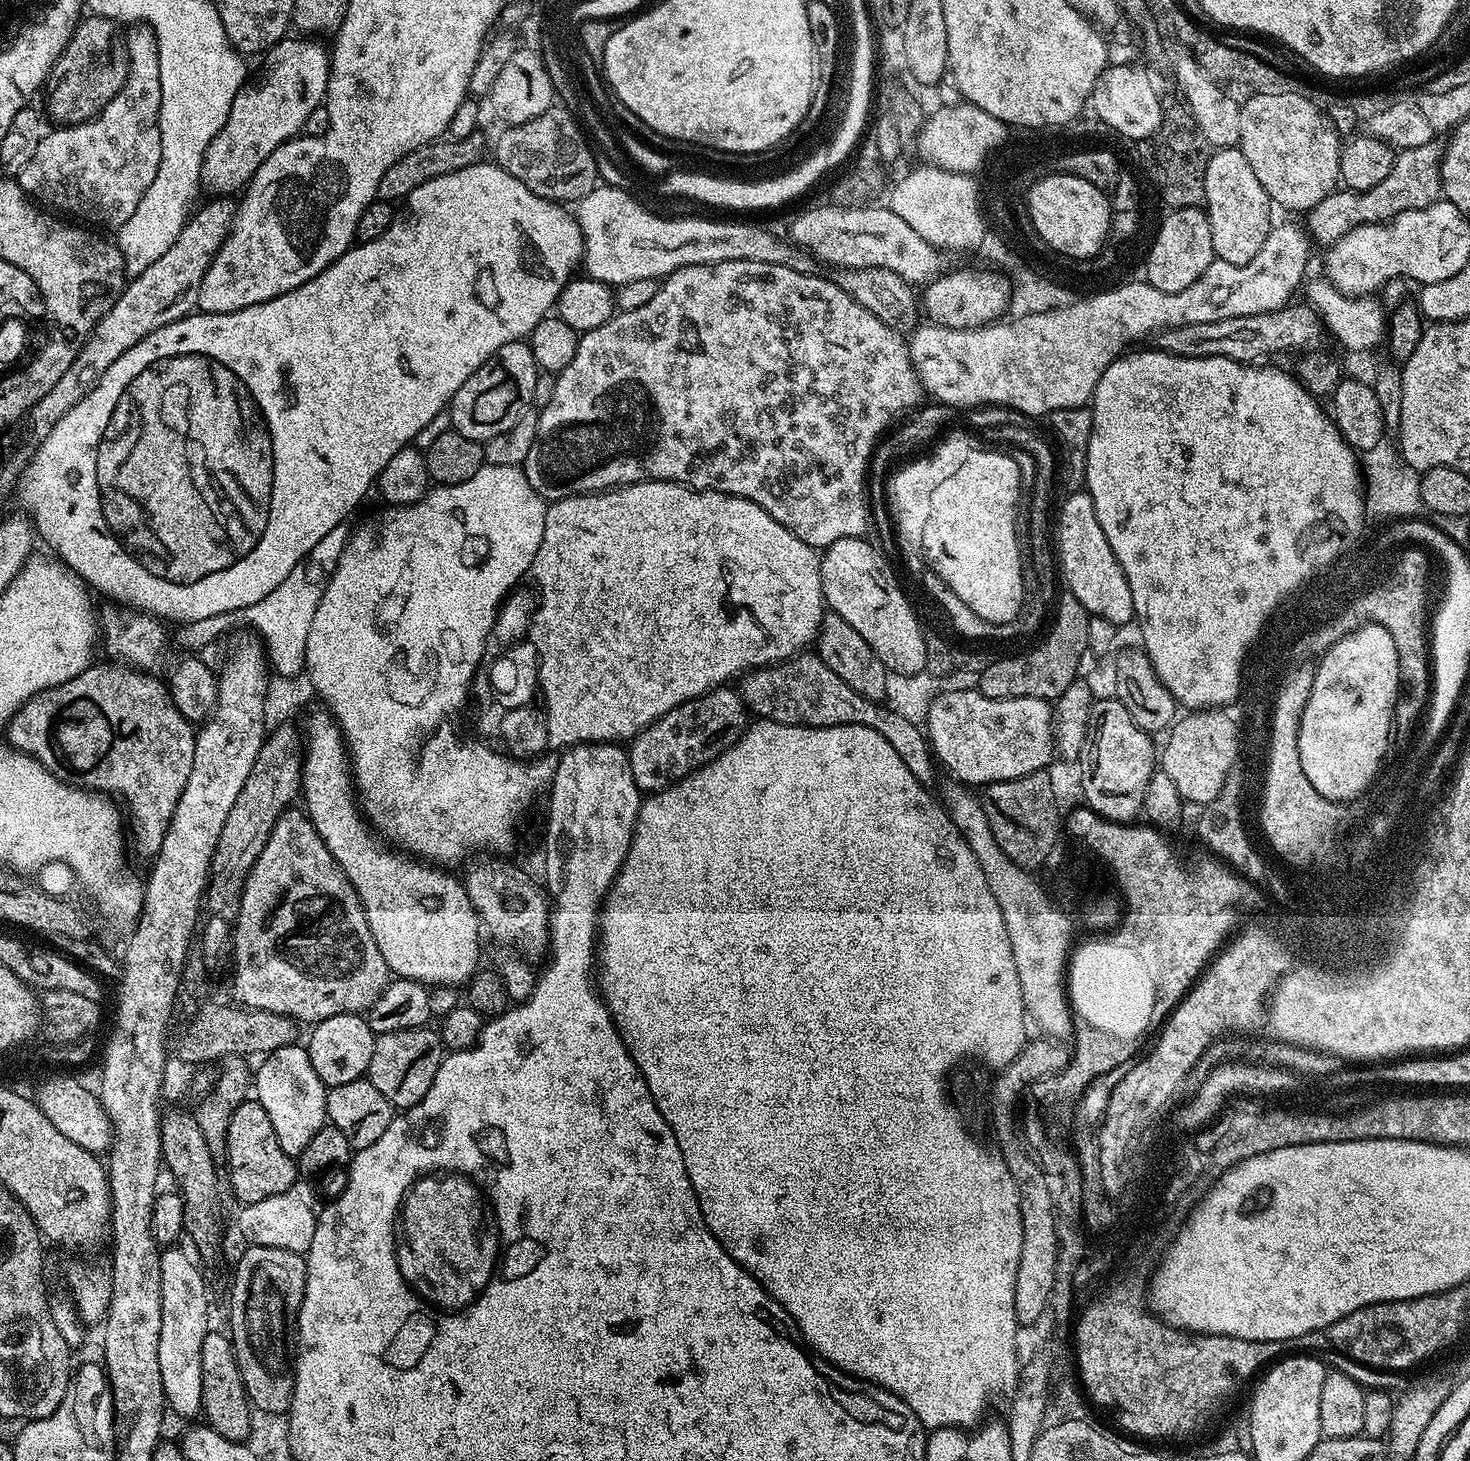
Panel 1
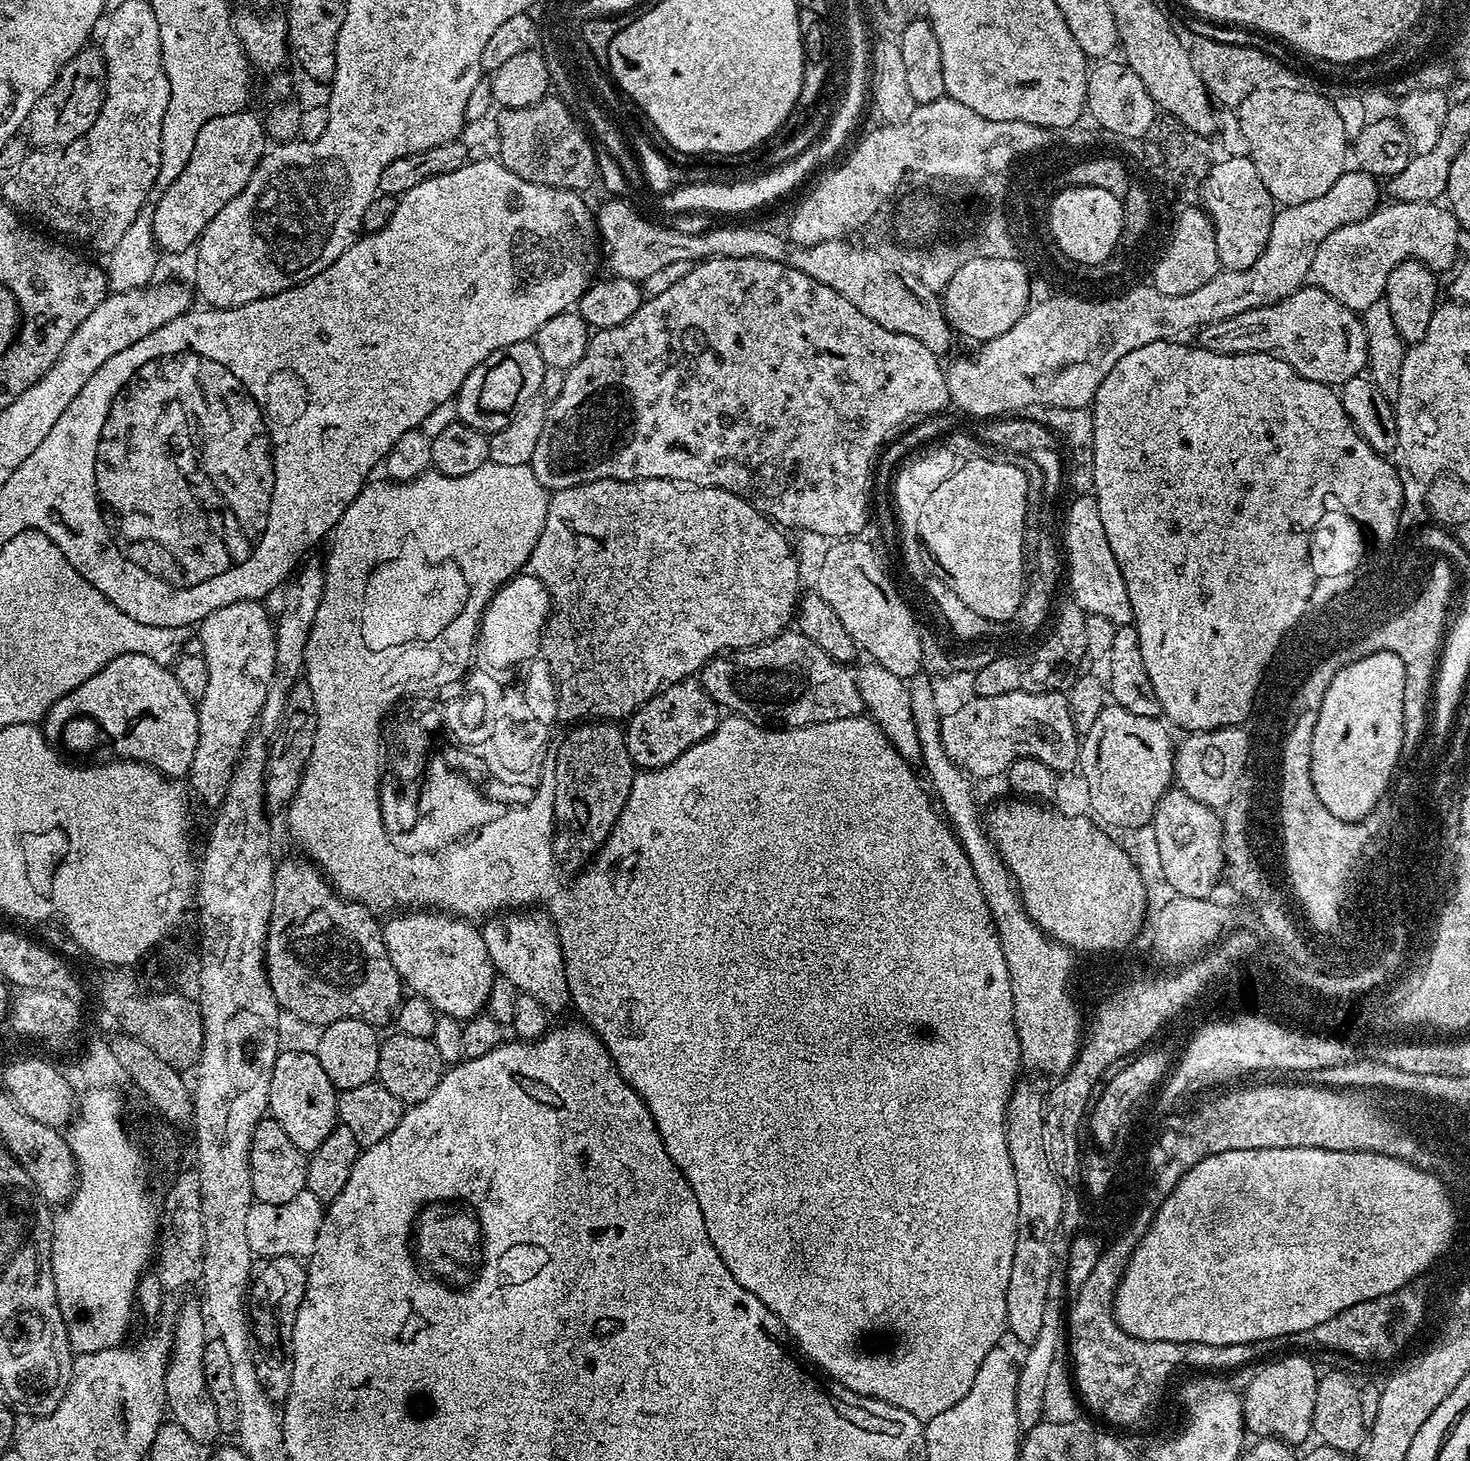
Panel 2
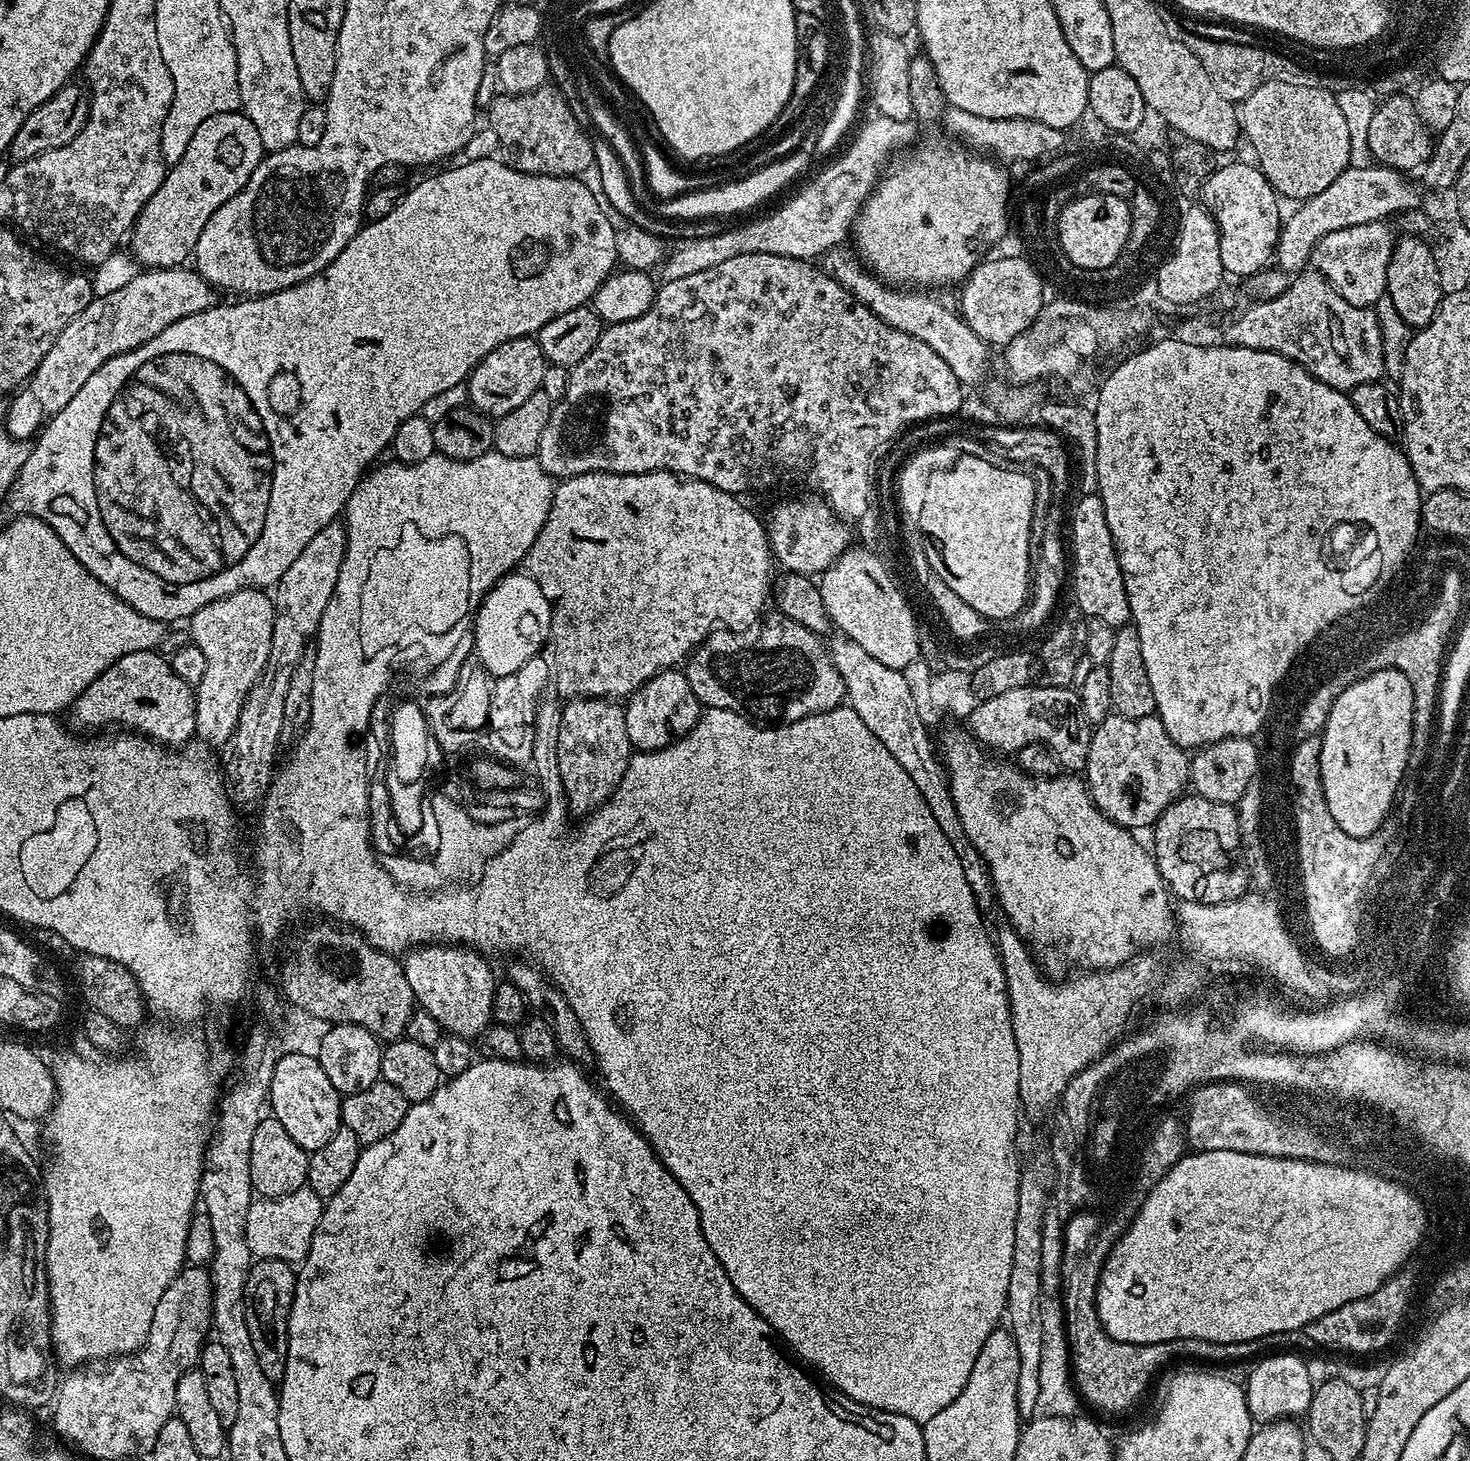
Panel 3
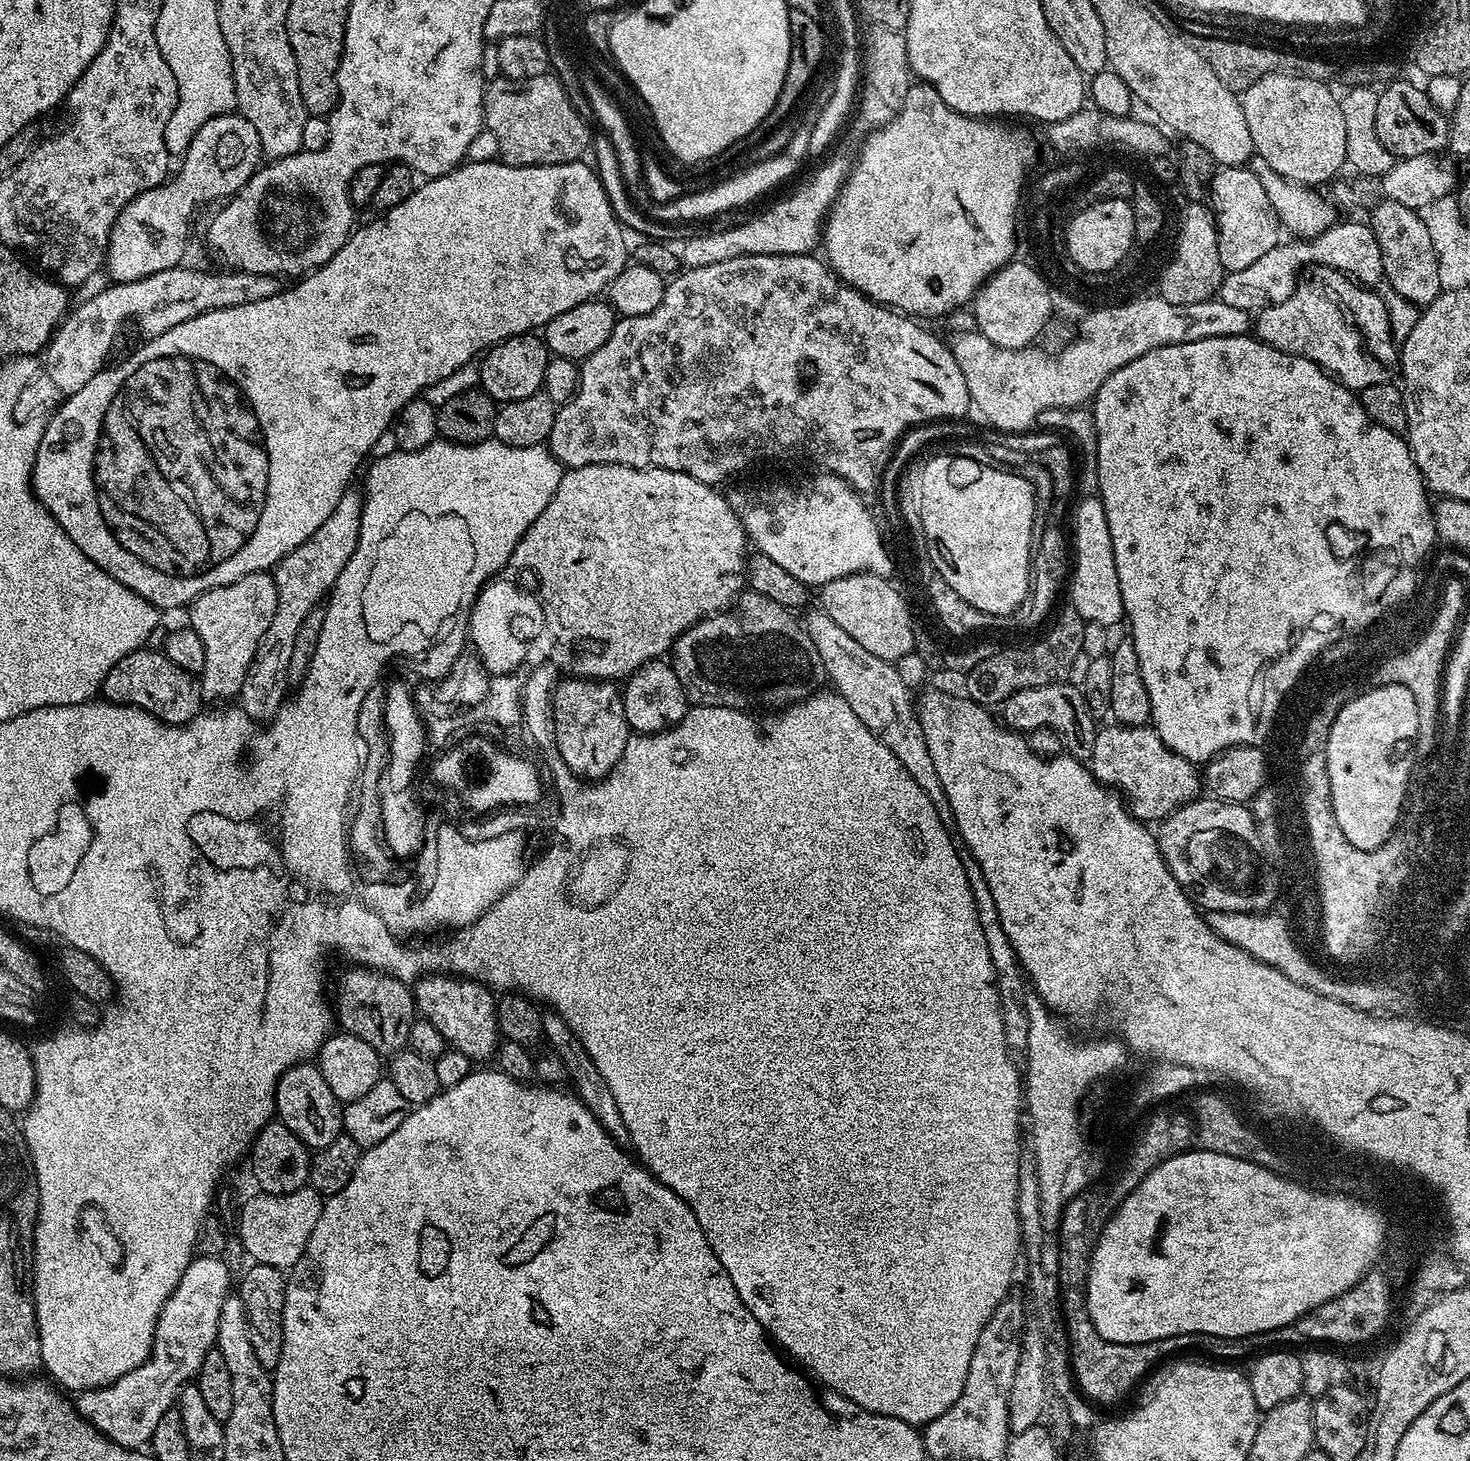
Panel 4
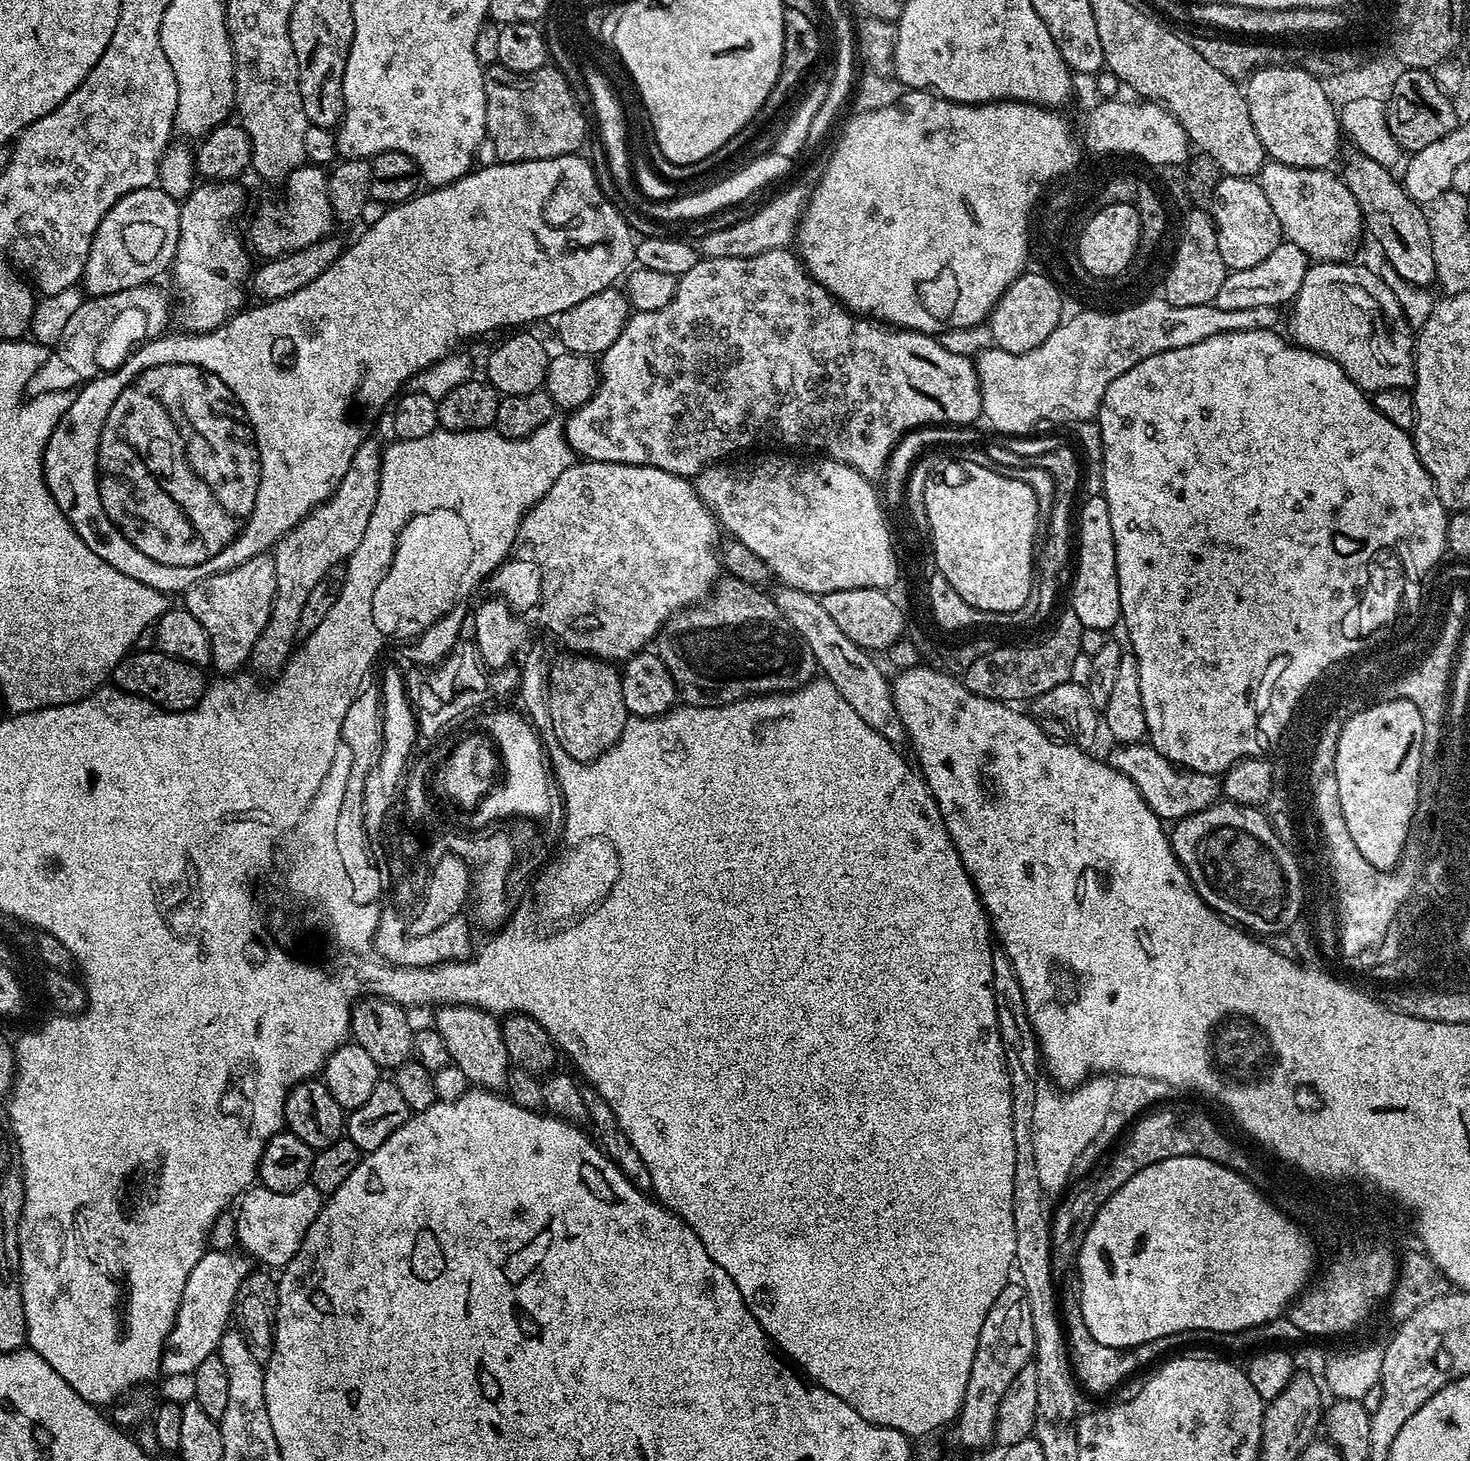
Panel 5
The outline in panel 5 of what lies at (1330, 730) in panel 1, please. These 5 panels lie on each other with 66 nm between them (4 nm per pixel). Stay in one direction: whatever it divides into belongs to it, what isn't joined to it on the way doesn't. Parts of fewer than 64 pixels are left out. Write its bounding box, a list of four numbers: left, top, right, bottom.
[1338,704,1420,864]

